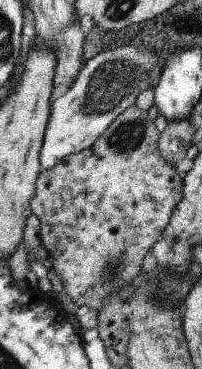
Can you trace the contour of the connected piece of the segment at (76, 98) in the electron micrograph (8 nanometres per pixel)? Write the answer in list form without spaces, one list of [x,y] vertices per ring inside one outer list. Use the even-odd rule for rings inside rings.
[[[126,42],[112,50],[98,52],[96,56],[84,62],[72,87],[54,102],[41,152],[43,169],[56,166],[69,154],[90,148],[108,130],[117,116],[135,104],[141,92],[153,87],[149,74],[157,66],[160,69],[163,60],[154,58],[154,54],[146,46],[140,46],[142,44]]]

